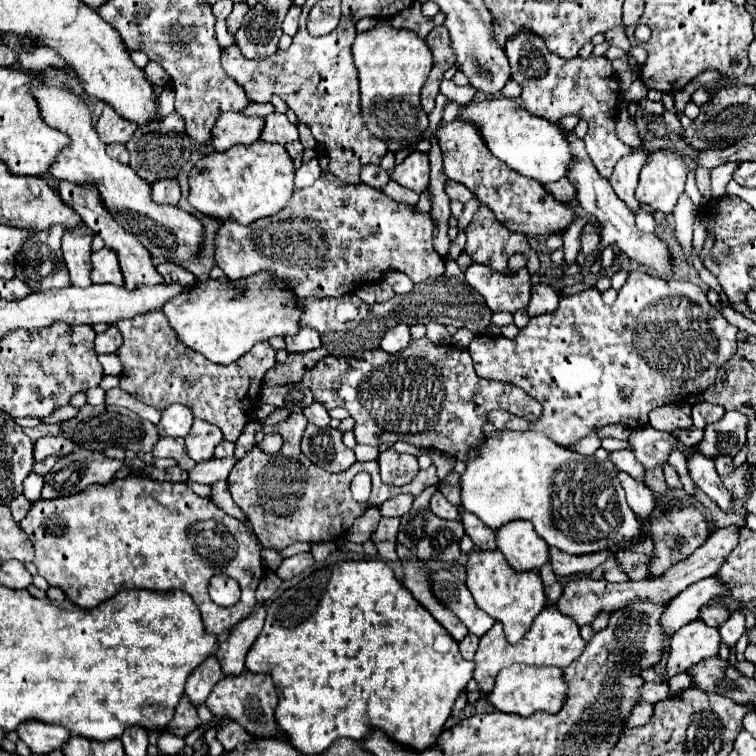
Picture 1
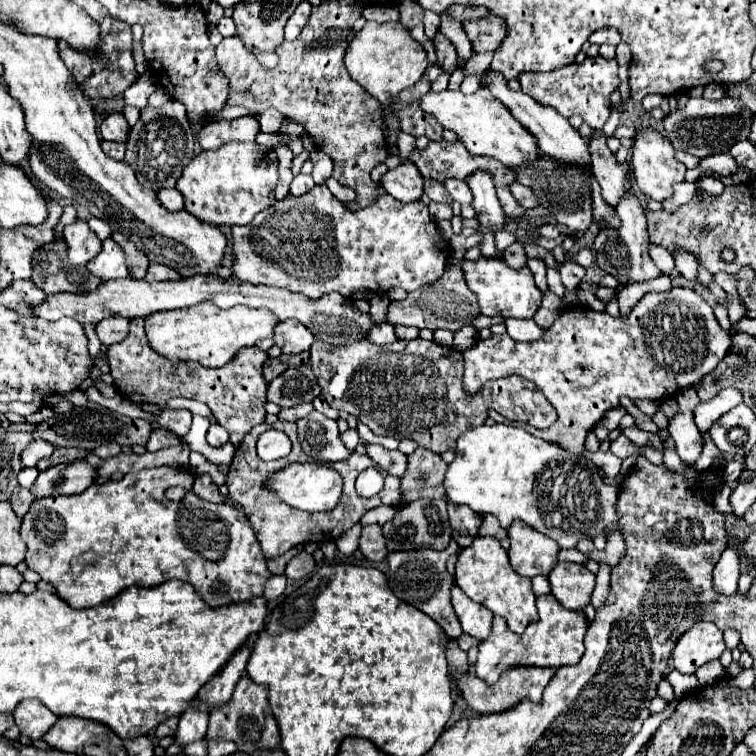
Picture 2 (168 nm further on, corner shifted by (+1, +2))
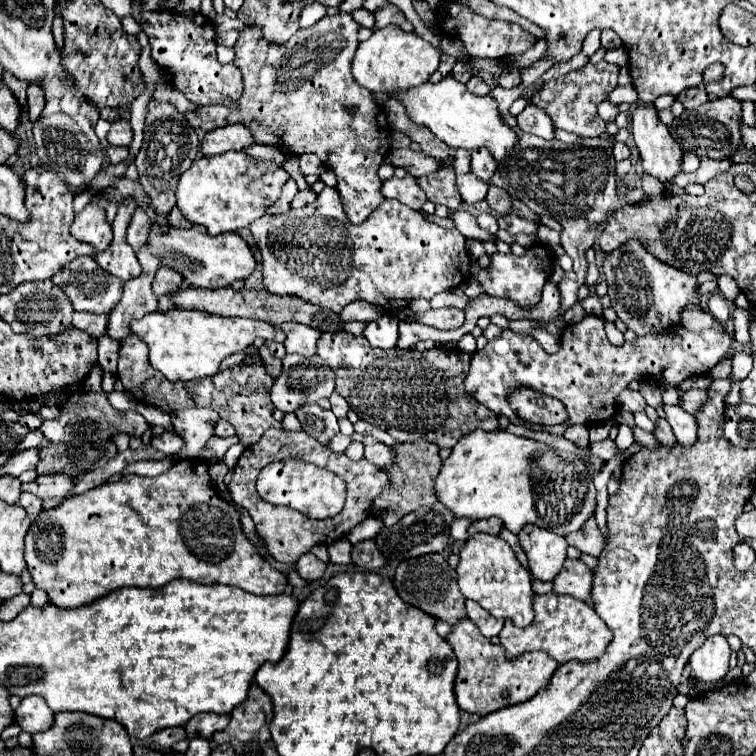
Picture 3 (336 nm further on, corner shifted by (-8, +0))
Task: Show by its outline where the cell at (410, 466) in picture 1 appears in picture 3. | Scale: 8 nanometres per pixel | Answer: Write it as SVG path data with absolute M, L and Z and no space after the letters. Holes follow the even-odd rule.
M365 436L361 442L365 446L365 460L369 460L371 464L375 464L379 468L385 468L385 466L393 464L393 452L391 452L389 446L377 442L371 436Z

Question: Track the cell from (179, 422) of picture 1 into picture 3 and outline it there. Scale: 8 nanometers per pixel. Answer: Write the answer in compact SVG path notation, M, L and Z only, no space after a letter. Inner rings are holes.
M187 408L171 414L175 434L185 442L185 446L175 454L177 460L193 460L205 442L213 436L213 422L219 420L217 412L211 408Z

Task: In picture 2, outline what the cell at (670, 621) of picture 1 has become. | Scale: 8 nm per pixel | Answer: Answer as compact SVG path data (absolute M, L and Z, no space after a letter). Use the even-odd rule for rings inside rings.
M726 548L714 566L714 576L712 576L712 588L718 594L724 596L734 596L738 588L738 578L740 578L740 554L736 548Z

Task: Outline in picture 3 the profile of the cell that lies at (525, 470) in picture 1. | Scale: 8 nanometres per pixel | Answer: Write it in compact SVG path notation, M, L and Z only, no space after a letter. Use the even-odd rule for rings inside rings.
M481 428L465 434L451 448L449 458L443 460L441 470L435 478L435 496L441 504L445 504L455 518L491 518L499 516L513 534L525 524L537 524L553 530L559 536L575 532L583 526L583 522L595 512L595 486L591 482L589 468L577 456L559 456L547 444L515 436L505 430L485 432Z

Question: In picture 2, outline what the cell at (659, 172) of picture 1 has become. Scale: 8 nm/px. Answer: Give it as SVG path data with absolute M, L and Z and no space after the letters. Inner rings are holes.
M640 128L634 136L634 146L632 146L632 172L636 186L644 196L650 196L656 202L664 202L672 198L674 184L684 182L686 166L676 160L674 148L664 136L660 136L652 128Z

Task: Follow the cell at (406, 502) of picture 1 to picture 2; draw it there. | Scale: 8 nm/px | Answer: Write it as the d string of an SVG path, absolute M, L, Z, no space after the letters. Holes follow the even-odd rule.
M382 504L382 506L376 506L376 508L368 510L364 514L364 518L360 520L360 524L362 526L366 526L366 524L386 524L396 514L398 514L398 506L386 506L386 504Z

